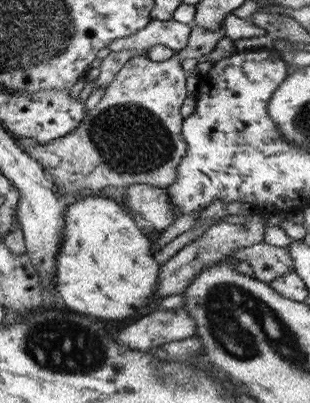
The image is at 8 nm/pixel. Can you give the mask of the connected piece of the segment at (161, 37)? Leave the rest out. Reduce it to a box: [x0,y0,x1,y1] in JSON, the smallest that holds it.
[106,19,191,56]

